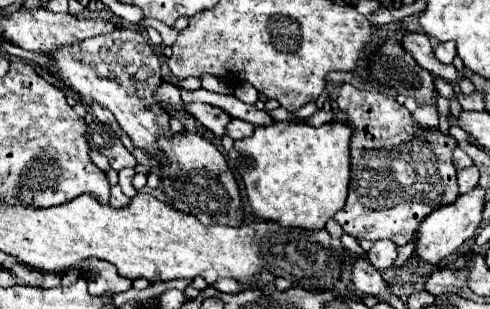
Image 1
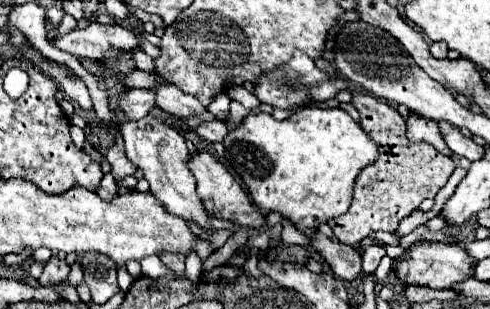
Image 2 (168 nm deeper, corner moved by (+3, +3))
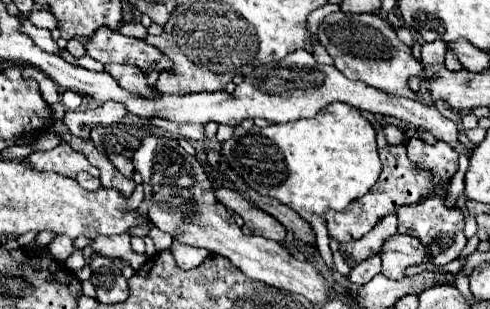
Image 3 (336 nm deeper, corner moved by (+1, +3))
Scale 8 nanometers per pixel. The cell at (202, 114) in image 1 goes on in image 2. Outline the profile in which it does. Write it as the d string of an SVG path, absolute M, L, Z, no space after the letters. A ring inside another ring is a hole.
M162 85L162 87L154 87L156 89L156 105L172 115L176 115L178 119L188 119L194 115L204 113L204 105L200 105L200 101L196 101L196 97L180 91L176 85Z

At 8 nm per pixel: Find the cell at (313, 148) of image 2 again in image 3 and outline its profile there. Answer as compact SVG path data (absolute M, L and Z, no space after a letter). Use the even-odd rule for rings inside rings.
M330 103L312 119L252 127L250 131L236 127L234 137L222 143L222 155L248 187L264 197L278 199L312 225L320 257L330 271L336 271L324 211L346 209L378 181L382 165L376 149L374 125L356 107Z

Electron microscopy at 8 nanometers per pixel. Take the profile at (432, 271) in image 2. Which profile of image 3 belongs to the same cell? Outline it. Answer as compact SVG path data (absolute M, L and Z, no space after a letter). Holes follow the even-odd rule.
M400 233L386 239L378 255L382 259L382 273L388 279L402 279L406 267L426 263L430 259L426 247L418 239Z

